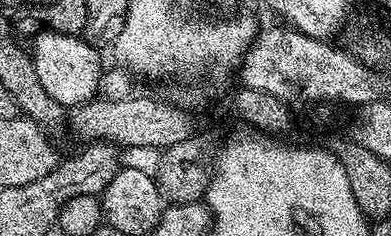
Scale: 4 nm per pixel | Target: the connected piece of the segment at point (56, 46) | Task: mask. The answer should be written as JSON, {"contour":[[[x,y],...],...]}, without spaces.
{"contour":[[[45,30],[33,37],[34,48],[32,55],[36,66],[36,78],[40,78],[40,86],[48,90],[48,98],[56,98],[62,107],[73,110],[79,105],[86,104],[99,95],[102,87],[102,56],[95,45],[82,36],[56,34]]]}

